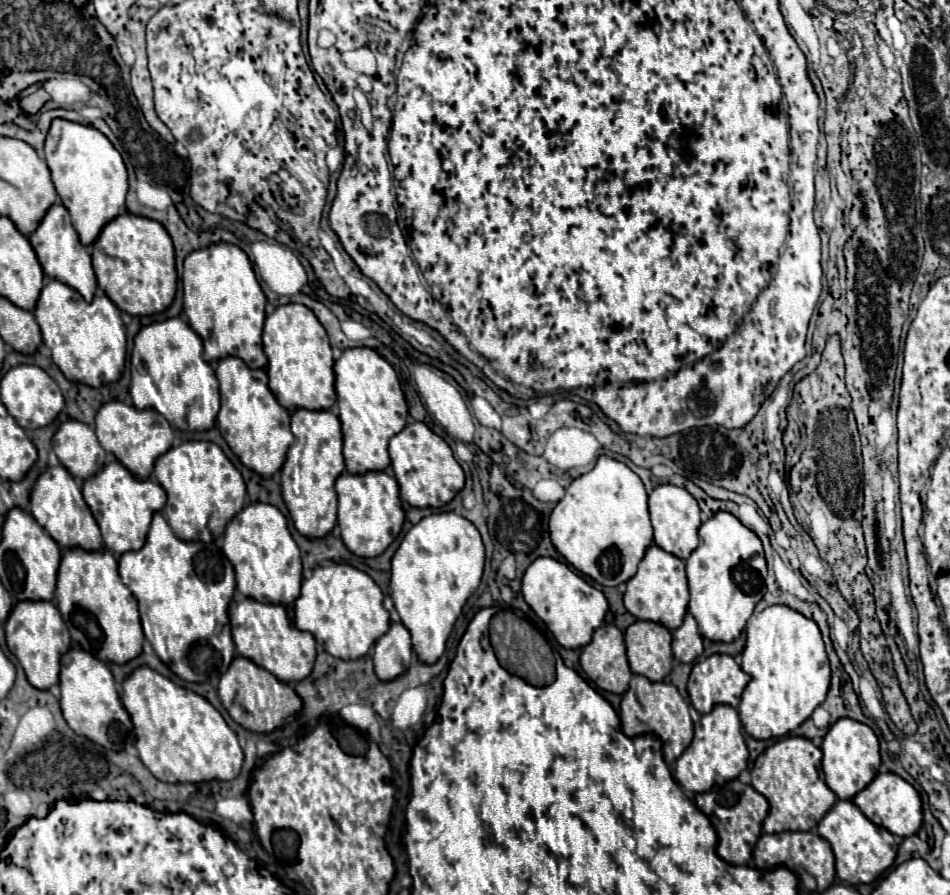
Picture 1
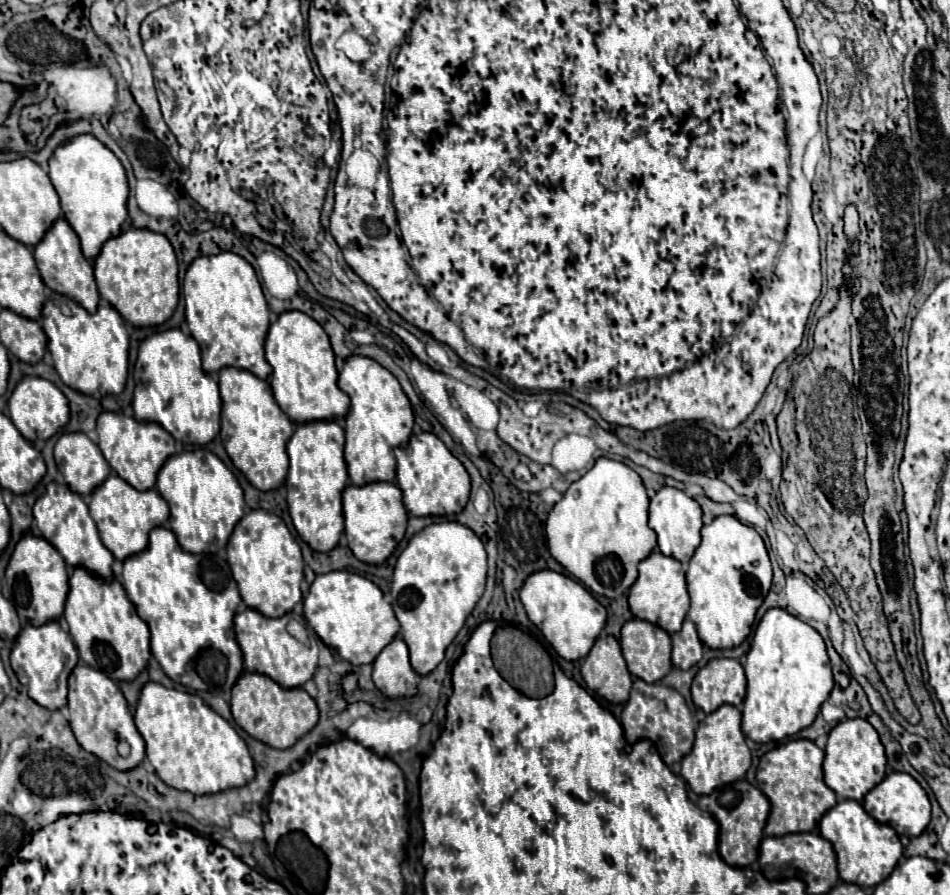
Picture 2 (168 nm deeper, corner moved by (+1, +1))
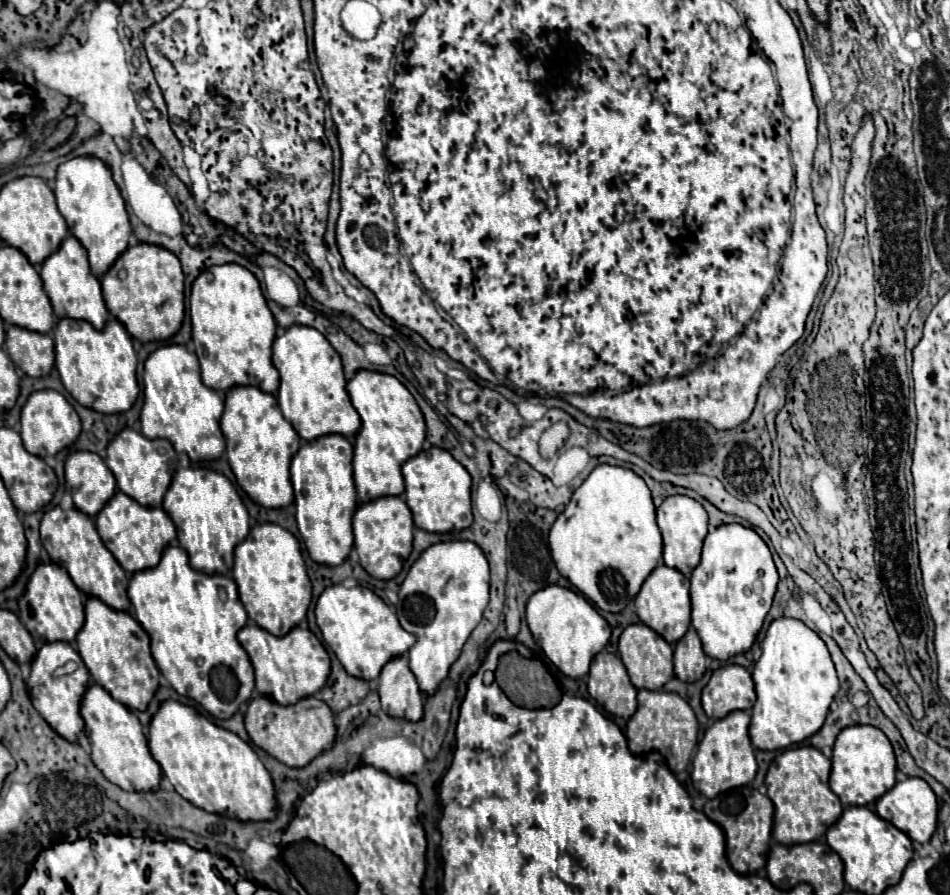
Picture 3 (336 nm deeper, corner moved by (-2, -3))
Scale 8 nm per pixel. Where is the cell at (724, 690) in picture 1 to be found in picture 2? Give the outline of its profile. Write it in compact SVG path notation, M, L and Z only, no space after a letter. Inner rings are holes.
M715 658L697 672L691 694L695 706L709 714L723 704L733 704L741 708L745 700L745 688L747 680L739 660Z

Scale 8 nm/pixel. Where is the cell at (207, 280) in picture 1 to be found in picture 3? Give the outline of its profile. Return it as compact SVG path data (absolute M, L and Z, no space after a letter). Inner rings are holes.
M220 264L204 270L192 284L190 318L202 382L208 388L228 390L240 384L252 384L268 394L278 390L278 372L270 360L276 320L260 290L260 282L248 268Z

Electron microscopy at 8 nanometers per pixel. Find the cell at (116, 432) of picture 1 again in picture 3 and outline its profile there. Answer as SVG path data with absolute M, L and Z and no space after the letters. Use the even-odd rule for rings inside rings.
M124 428L106 446L106 464L116 476L118 490L128 492L128 496L140 500L140 504L160 506L160 500L164 498L164 492L172 480L172 472L178 468L178 454L174 446L164 438L150 440L138 430Z

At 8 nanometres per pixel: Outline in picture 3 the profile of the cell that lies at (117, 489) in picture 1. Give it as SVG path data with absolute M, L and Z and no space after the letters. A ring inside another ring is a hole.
M116 492L108 504L96 514L96 528L104 546L114 554L126 572L138 572L152 568L160 562L162 550L176 538L172 518L160 506L142 506L124 492Z

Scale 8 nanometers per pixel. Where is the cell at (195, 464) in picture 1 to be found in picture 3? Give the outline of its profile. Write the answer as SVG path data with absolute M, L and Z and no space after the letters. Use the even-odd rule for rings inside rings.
M202 466L178 468L172 476L162 508L176 524L178 544L188 552L192 568L208 574L224 574L232 568L234 548L248 536L250 524L248 510L244 508L240 494L224 474Z

